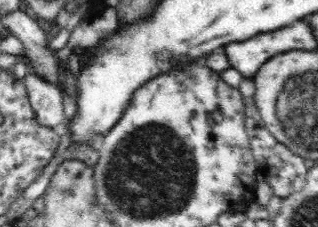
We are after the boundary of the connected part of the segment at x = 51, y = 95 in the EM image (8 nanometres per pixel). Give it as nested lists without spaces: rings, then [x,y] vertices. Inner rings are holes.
[[[34,74],[25,76],[23,81],[38,123],[41,126],[59,130],[66,119],[63,108],[65,95],[62,95],[57,86]]]

